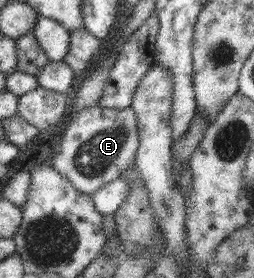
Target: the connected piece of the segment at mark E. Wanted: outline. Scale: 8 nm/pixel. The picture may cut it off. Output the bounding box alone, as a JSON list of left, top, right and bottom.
[52,105,138,195]

